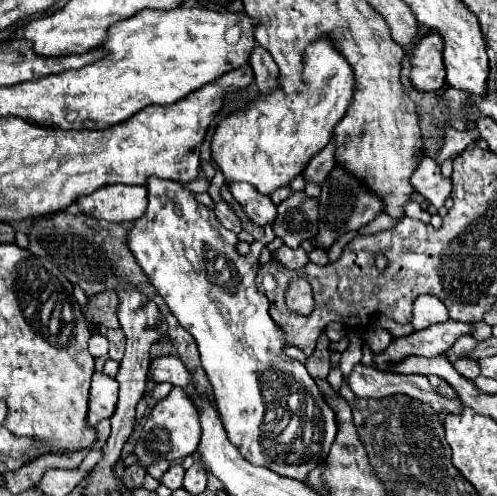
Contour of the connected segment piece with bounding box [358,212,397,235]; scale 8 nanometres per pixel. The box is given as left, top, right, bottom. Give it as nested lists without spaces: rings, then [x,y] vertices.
[[[381,213],[376,219],[365,227],[361,228],[358,233],[360,235],[376,234],[384,230],[394,227],[397,223],[396,219],[390,218],[386,213]]]

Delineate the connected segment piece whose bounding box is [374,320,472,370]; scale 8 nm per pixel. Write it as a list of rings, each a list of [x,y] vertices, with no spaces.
[[[448,320],[442,324],[434,324],[430,328],[418,330],[410,336],[394,338],[384,352],[374,354],[374,366],[378,370],[388,370],[394,362],[400,362],[408,356],[426,356],[426,358],[440,356],[452,348],[458,336],[470,334],[470,332],[472,332],[472,324]]]

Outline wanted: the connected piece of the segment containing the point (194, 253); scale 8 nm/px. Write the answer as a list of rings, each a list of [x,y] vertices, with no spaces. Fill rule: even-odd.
[[[152,176],[146,188],[148,210],[134,222],[134,228],[128,234],[128,244],[158,294],[166,300],[170,312],[196,338],[202,368],[214,388],[216,406],[230,442],[240,448],[242,456],[254,466],[264,466],[276,474],[304,480],[312,468],[326,460],[338,428],[334,412],[328,408],[306,366],[284,356],[284,332],[268,314],[268,298],[256,290],[258,256],[264,244],[254,242],[252,250],[242,256],[236,250],[238,236],[226,230],[214,210],[198,204],[194,194],[178,182]],[[294,416],[298,418],[298,424],[290,424]]]

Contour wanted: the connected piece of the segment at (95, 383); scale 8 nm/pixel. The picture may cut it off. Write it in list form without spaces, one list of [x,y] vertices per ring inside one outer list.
[[[102,372],[92,376],[90,388],[90,408],[88,408],[88,424],[96,426],[100,420],[110,418],[116,410],[118,398],[118,382]]]

